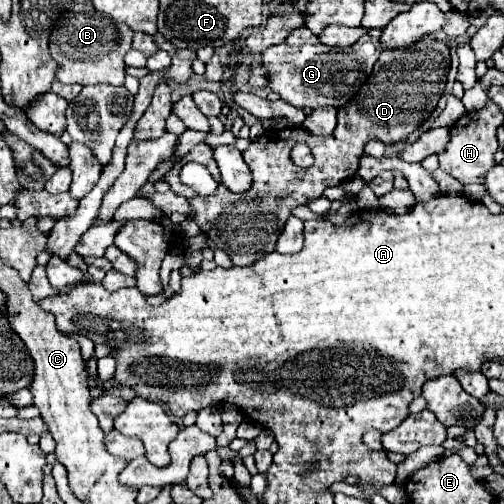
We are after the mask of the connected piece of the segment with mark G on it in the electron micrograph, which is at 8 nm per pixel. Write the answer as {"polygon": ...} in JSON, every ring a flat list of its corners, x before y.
{"polygon":[[294,29,280,45,274,45,262,53,264,67,268,69,270,89,280,93,284,101,304,109,324,107,326,103,348,103,354,97,354,89,364,85,368,75,372,73,378,55,382,53,382,43,378,39,370,39,366,43,356,43,352,49,328,47,318,41,318,37,306,29]]}

